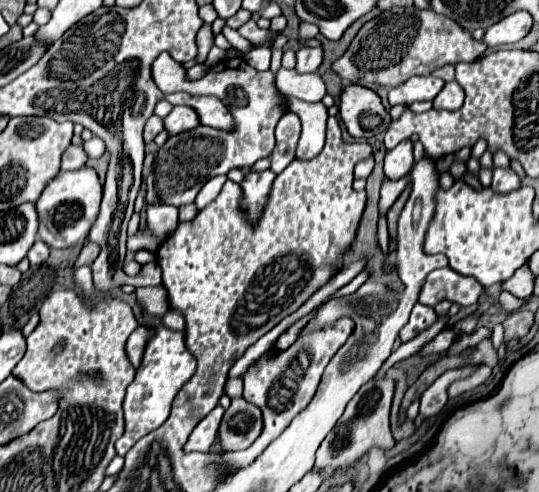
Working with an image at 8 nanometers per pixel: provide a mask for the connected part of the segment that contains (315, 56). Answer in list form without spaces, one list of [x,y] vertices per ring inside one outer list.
[[[301,47],[297,51],[297,67],[295,67],[295,71],[313,73],[321,65],[321,61],[323,61],[323,49],[321,47],[315,47],[315,49]]]

